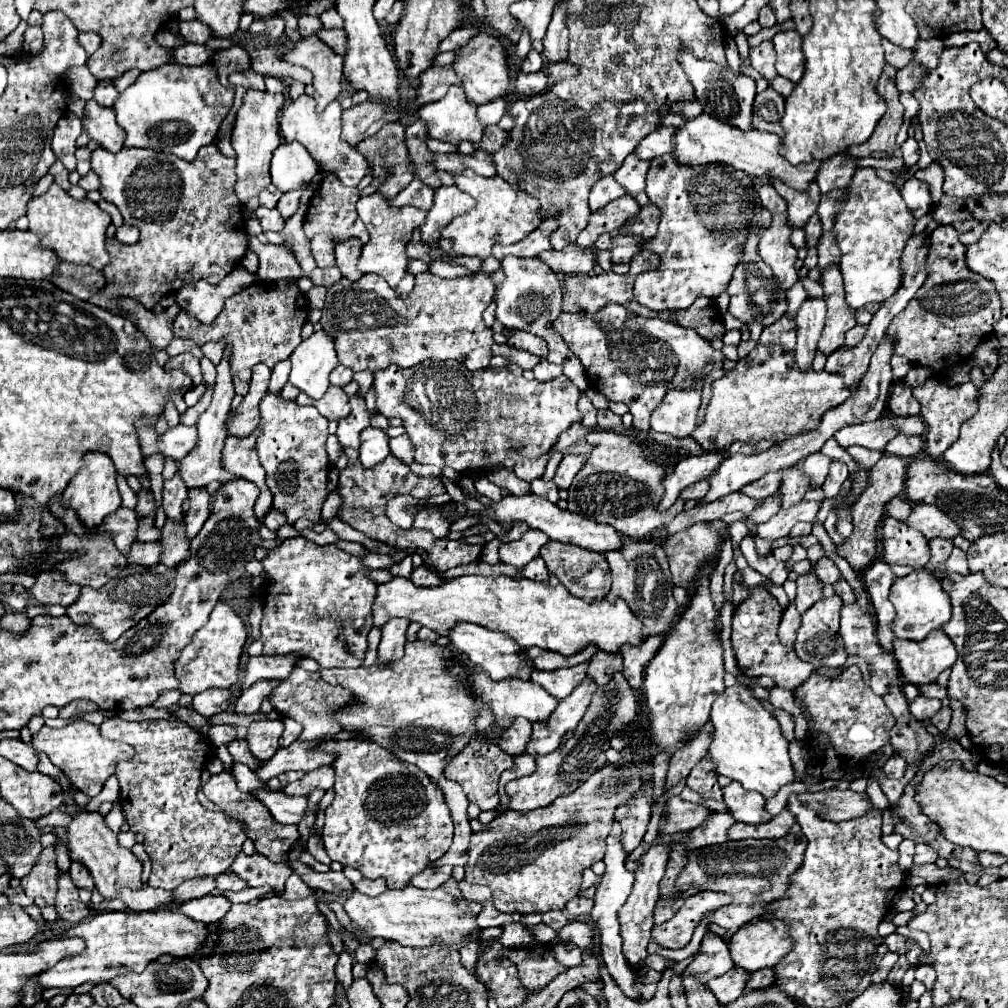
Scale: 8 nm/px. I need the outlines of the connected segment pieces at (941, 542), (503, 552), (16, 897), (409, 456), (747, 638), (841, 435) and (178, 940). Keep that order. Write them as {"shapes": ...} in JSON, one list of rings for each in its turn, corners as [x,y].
{"shapes":[[[[933,538],[929,542],[929,548],[931,548],[931,558],[925,564],[925,570],[931,572],[931,574],[935,574],[937,578],[941,578],[943,572],[937,572],[937,566],[945,564],[945,560],[949,558],[949,554],[953,550],[953,542],[951,540],[945,540],[945,538]]],[[[529,530],[523,538],[499,546],[499,562],[511,564],[521,572],[539,554],[539,550],[547,540],[549,536],[543,536],[543,532]]],[[[17,886],[17,888],[9,888],[9,890],[7,890],[7,898],[9,898],[9,902],[19,904],[19,906],[29,906],[29,904],[33,904],[33,900],[27,898],[25,892],[23,892],[19,886]]],[[[407,434],[391,438],[389,446],[391,446],[391,454],[397,456],[399,460],[403,460],[405,464],[413,462],[413,444],[411,444],[411,440],[409,440]]],[[[753,588],[753,594],[745,598],[733,612],[733,650],[737,658],[739,670],[749,676],[749,678],[759,678],[759,676],[771,676],[775,680],[775,686],[783,690],[795,690],[801,682],[809,678],[813,672],[813,666],[799,660],[793,650],[785,648],[779,638],[777,638],[777,626],[781,620],[781,606],[777,604],[775,596],[761,588]]],[[[909,416],[909,418],[879,418],[875,422],[867,424],[855,424],[855,426],[845,426],[839,432],[835,432],[835,440],[839,446],[849,448],[849,446],[863,446],[869,450],[885,450],[887,442],[897,434],[903,432],[907,436],[921,436],[925,432],[921,416]]],[[[155,910],[155,912],[101,912],[79,926],[69,928],[63,934],[53,934],[47,940],[57,940],[65,936],[79,936],[85,942],[85,950],[67,956],[67,960],[59,960],[47,972],[39,972],[39,976],[31,976],[43,988],[73,988],[85,982],[107,982],[119,972],[135,970],[143,972],[145,966],[159,958],[161,954],[171,956],[193,956],[197,948],[205,940],[205,924],[195,924],[195,920],[187,920],[181,912],[175,910]]]]}

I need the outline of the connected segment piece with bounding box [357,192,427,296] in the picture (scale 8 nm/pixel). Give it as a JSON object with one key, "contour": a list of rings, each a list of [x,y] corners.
{"contour":[[[375,192],[375,196],[361,196],[357,202],[357,214],[363,220],[363,224],[367,226],[369,232],[369,242],[363,246],[361,256],[357,260],[357,268],[363,274],[377,274],[383,280],[387,280],[387,284],[401,296],[409,294],[413,290],[415,278],[411,274],[407,274],[407,254],[405,254],[405,244],[411,240],[411,232],[415,228],[419,228],[425,222],[425,212],[417,210],[413,206],[407,208],[393,208],[385,202],[385,198]]]}

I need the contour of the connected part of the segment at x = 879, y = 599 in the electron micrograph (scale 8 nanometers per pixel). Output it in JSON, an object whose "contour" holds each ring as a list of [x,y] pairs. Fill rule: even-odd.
{"contour":[[[875,560],[865,570],[865,590],[871,598],[877,616],[877,640],[887,652],[893,650],[893,640],[895,640],[895,632],[891,630],[895,610],[893,604],[889,602],[889,588],[895,582],[895,578],[897,576],[893,574],[891,566],[885,564],[883,560]]]}

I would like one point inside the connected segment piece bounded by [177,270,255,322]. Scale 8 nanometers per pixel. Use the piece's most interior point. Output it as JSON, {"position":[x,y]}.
{"position":[205,301]}

